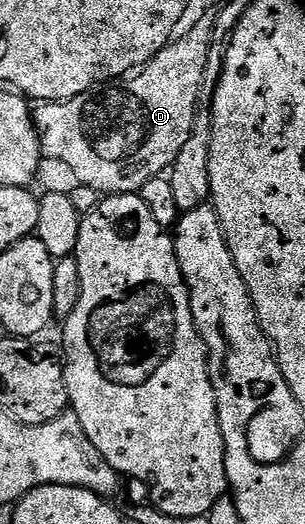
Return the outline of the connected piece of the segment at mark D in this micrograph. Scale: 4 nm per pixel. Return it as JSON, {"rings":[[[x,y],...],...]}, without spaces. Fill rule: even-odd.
{"rings":[[[202,22],[195,24],[195,28],[191,28],[191,32],[187,32],[187,36],[178,38],[176,42],[172,42],[167,48],[163,48],[163,52],[156,54],[148,64],[142,66],[132,76],[126,77],[124,80],[114,80],[108,84],[102,84],[66,102],[47,102],[38,105],[33,110],[33,122],[37,125],[38,136],[41,137],[42,155],[48,161],[50,158],[53,162],[62,162],[77,177],[76,181],[80,185],[86,186],[87,188],[95,188],[103,196],[111,194],[135,194],[140,192],[143,184],[147,184],[147,180],[162,177],[172,167],[175,156],[179,156],[183,144],[187,144],[187,136],[191,136],[193,125],[197,119],[197,103],[201,101],[201,86],[205,83],[203,80],[203,72],[207,68],[209,52],[213,45],[212,29]]]}

